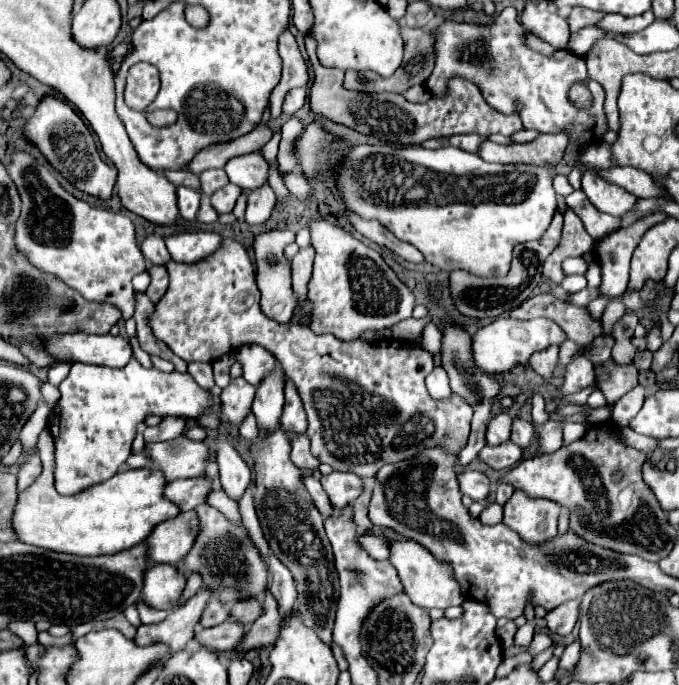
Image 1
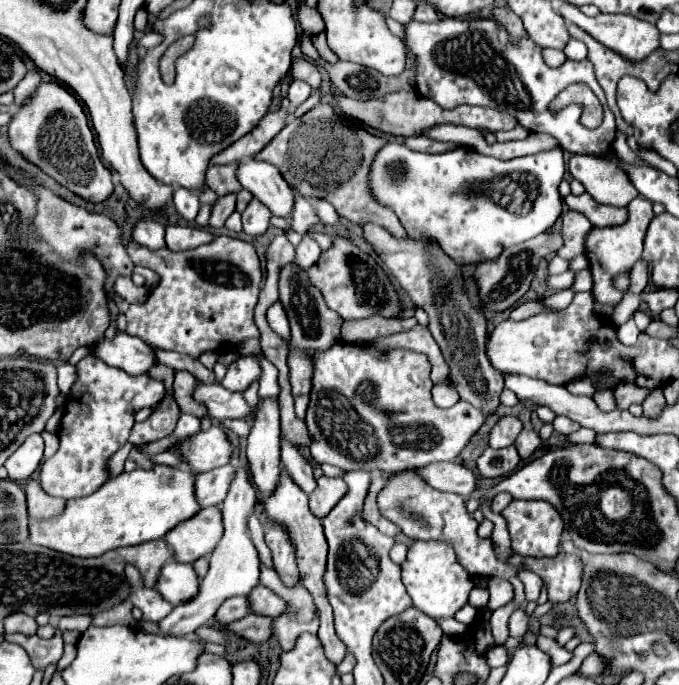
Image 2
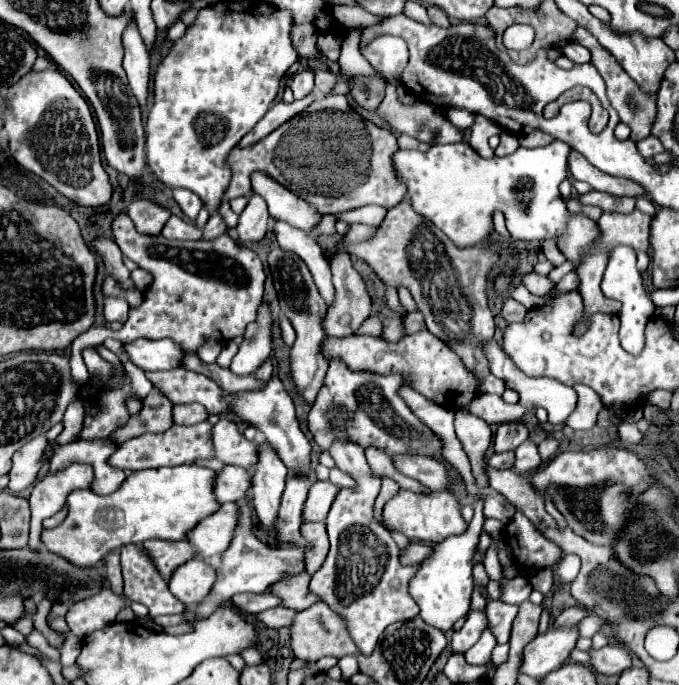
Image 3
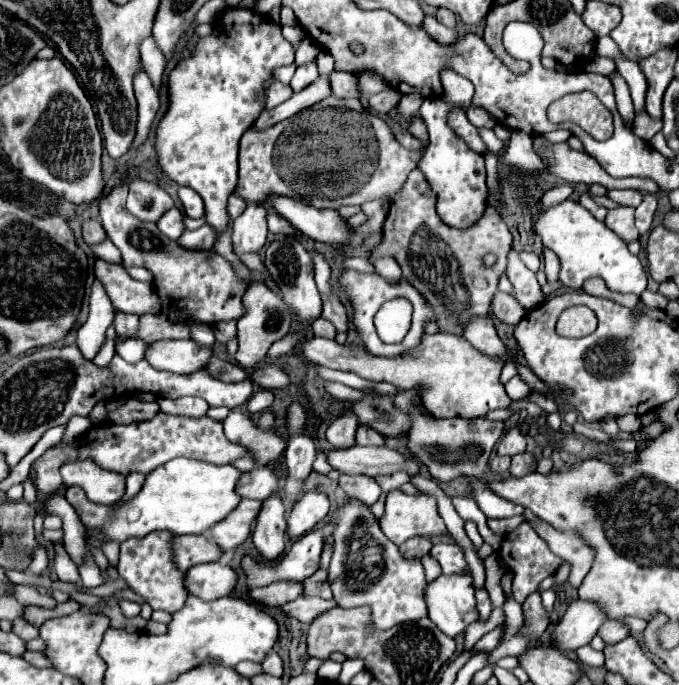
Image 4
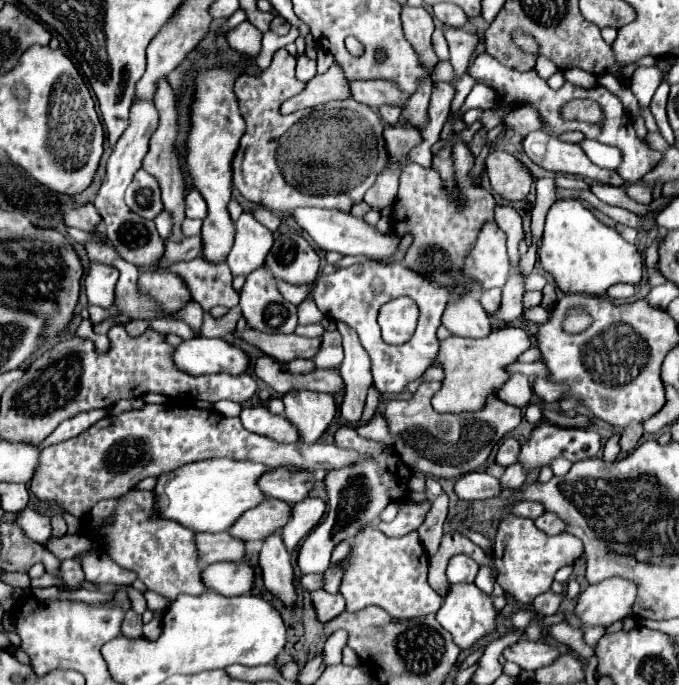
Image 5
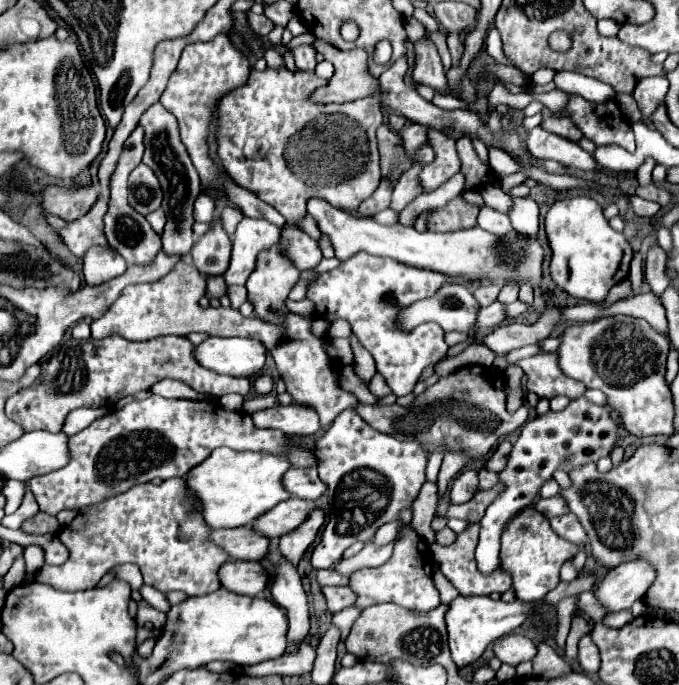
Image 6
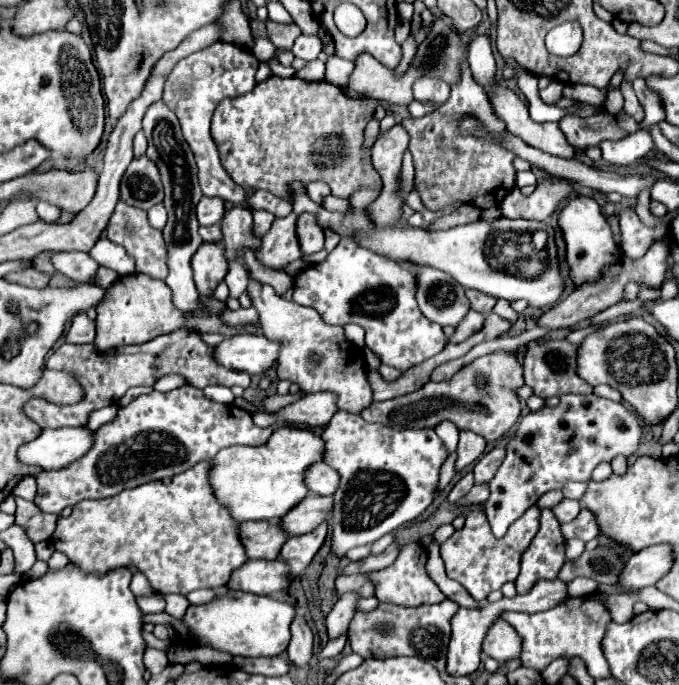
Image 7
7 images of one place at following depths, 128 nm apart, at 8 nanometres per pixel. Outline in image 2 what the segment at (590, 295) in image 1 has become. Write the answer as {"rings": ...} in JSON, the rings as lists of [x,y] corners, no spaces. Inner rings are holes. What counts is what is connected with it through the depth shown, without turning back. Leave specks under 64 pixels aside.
{"rings":[[[560,290],[560,292],[552,292],[552,294],[546,294],[546,296],[542,296],[542,298],[538,298],[538,300],[542,300],[542,304],[544,306],[548,306],[550,310],[564,310],[570,302],[572,302],[572,296],[574,296],[574,292],[572,290]]]}

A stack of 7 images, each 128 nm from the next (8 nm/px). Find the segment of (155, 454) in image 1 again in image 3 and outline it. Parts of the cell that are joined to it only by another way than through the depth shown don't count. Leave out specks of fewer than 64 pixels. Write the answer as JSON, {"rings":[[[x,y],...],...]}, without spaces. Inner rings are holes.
{"rings":[[[220,418],[220,422],[214,426],[214,448],[216,448],[216,458],[242,466],[242,468],[254,468],[256,466],[256,456],[258,456],[258,446],[250,440],[246,440],[238,424],[230,418]]]}

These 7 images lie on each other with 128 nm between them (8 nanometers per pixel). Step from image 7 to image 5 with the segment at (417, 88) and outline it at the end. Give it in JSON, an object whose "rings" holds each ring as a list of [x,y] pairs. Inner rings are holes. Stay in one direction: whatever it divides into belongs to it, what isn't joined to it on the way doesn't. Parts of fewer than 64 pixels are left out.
{"rings":[[[404,6],[402,8],[402,24],[404,24],[408,42],[412,44],[412,48],[416,50],[416,54],[420,58],[420,64],[428,70],[434,70],[434,66],[438,64],[438,56],[434,54],[434,48],[430,42],[432,32],[434,32],[432,16],[424,8]]]}

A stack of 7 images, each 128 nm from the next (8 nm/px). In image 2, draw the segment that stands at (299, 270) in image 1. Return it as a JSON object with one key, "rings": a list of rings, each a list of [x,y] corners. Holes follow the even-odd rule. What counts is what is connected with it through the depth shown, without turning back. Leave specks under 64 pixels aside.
{"rings":[[[306,232],[304,238],[302,238],[302,242],[300,242],[300,246],[296,248],[296,258],[294,258],[294,262],[298,262],[304,270],[308,270],[310,266],[316,264],[318,256],[320,256],[320,246],[318,246],[318,242],[310,236],[310,232]]]}

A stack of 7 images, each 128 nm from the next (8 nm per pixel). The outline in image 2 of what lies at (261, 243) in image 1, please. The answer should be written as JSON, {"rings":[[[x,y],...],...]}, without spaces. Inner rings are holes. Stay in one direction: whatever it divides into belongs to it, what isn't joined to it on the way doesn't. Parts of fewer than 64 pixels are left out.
{"rings":[[[294,190],[294,210],[292,212],[292,228],[295,232],[303,235],[310,227],[318,223],[320,219],[316,212],[306,198],[300,198],[300,194]],[[280,302],[272,304],[268,308],[268,324],[270,328],[274,328],[276,334],[280,334],[284,340],[290,340],[290,326],[288,326],[288,318],[286,318],[286,312],[282,308]]]}

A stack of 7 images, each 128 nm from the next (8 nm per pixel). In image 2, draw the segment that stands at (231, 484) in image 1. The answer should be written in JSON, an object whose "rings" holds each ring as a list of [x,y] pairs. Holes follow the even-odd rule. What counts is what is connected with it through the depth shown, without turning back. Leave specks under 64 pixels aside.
{"rings":[[[236,470],[236,480],[232,482],[232,488],[228,490],[228,496],[224,500],[224,508],[222,508],[222,516],[224,516],[224,536],[218,544],[218,548],[212,552],[210,558],[210,570],[206,574],[206,578],[200,584],[200,594],[196,598],[192,598],[188,604],[180,604],[176,606],[164,620],[160,620],[160,628],[168,634],[190,634],[196,628],[204,626],[208,620],[214,618],[216,610],[220,608],[220,604],[226,598],[232,596],[248,596],[256,584],[260,582],[260,558],[258,552],[248,536],[248,528],[246,528],[246,520],[250,516],[250,512],[254,510],[256,504],[256,492],[248,480],[248,472],[246,470]]]}

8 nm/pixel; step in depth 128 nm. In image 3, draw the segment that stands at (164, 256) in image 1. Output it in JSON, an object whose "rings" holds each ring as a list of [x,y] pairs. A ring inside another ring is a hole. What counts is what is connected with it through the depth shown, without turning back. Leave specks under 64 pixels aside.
{"rings":[[[134,198],[128,206],[128,216],[134,220],[138,232],[148,232],[156,236],[170,218],[170,210],[148,198]]]}

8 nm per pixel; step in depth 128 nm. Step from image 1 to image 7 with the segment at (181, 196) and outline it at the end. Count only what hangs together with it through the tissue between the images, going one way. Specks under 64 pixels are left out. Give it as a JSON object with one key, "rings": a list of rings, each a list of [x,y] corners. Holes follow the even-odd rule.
{"rings":[[[202,196],[202,200],[198,202],[196,210],[198,210],[198,222],[200,222],[200,226],[218,224],[224,218],[224,212],[226,212],[224,200],[220,200],[220,198],[208,198],[208,196]]]}

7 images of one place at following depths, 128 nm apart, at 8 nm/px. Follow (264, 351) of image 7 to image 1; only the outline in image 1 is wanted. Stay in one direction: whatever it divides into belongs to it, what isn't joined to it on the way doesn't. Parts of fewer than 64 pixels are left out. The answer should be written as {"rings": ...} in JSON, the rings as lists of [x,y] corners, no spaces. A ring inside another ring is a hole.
{"rings":[[[66,334],[66,336],[52,336],[48,340],[48,350],[64,362],[84,362],[84,364],[98,364],[110,368],[124,368],[132,354],[132,346],[122,336],[92,336],[92,334]]]}

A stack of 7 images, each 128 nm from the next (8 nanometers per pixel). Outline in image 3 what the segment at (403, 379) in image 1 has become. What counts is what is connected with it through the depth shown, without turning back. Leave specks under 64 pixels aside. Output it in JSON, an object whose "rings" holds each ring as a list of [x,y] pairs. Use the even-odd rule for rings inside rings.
{"rings":[[[120,212],[112,220],[112,236],[118,248],[122,250],[124,256],[128,256],[132,262],[138,264],[138,268],[148,270],[154,276],[154,282],[146,290],[144,304],[140,308],[132,308],[128,322],[118,330],[112,332],[105,326],[92,326],[88,331],[78,336],[71,344],[70,368],[71,376],[78,387],[84,387],[89,382],[90,374],[82,358],[82,350],[90,346],[103,344],[108,338],[114,338],[128,344],[138,338],[148,338],[148,340],[160,340],[160,338],[172,338],[176,344],[180,344],[188,352],[196,352],[198,346],[208,340],[230,340],[234,336],[242,336],[244,328],[257,318],[257,310],[262,302],[262,292],[264,292],[264,270],[260,258],[248,250],[240,248],[232,242],[228,234],[216,238],[216,240],[198,240],[198,242],[174,242],[166,240],[164,236],[148,236],[142,232],[136,232],[134,222],[126,212]],[[332,360],[324,388],[320,390],[310,414],[308,428],[314,434],[316,444],[328,450],[328,444],[336,436],[348,436],[362,446],[378,446],[388,452],[388,456],[398,456],[400,452],[412,454],[440,454],[440,440],[424,426],[398,396],[398,388],[408,386],[400,376],[376,376],[370,372],[350,372],[344,362]],[[480,394],[480,400],[474,400],[466,408],[468,412],[484,418],[488,424],[502,424],[502,422],[514,422],[520,420],[530,408],[522,404],[506,404],[500,396],[496,394]]]}

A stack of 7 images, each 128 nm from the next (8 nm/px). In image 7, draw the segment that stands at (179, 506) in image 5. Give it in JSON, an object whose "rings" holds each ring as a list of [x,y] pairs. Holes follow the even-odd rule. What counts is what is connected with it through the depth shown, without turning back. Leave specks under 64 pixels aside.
{"rings":[[[280,426],[262,446],[224,448],[212,460],[210,482],[216,498],[230,508],[238,522],[280,520],[300,500],[308,496],[304,472],[324,458],[324,440],[310,428]]]}

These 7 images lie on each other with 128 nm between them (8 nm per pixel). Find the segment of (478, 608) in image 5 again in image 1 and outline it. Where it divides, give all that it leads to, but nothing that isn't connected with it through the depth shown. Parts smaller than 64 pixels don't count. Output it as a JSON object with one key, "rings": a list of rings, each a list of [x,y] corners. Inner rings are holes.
{"rings":[[[406,538],[390,540],[390,550],[392,550],[390,562],[398,570],[398,576],[404,584],[404,590],[416,606],[420,606],[424,610],[430,610],[430,608],[446,610],[450,606],[460,606],[464,602],[464,596],[460,592],[460,584],[452,576],[452,566],[446,564],[444,560],[434,558],[432,552],[426,550],[422,544],[414,542],[414,540],[406,540]]]}

